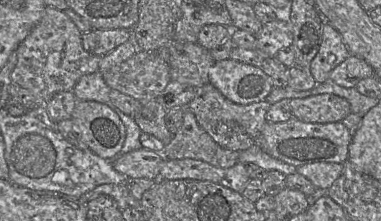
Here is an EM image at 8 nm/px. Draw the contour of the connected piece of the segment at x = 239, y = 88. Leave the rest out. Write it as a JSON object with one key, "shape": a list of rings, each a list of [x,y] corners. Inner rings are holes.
{"shape":[[[232,59],[212,65],[209,83],[228,100],[240,105],[266,100],[274,88],[261,68]]]}

